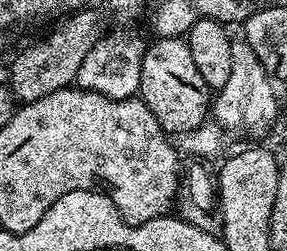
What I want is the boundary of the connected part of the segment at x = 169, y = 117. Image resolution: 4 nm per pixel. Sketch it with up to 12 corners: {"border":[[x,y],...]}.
{"border":[[186,39],[146,45],[137,96],[168,134],[208,123]]}

